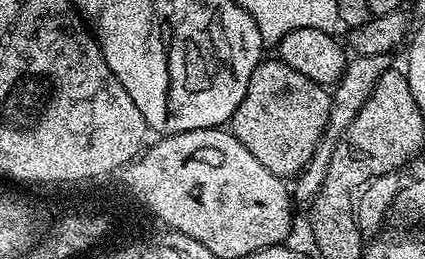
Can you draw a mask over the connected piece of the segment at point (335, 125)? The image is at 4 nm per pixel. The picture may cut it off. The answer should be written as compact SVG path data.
M358 55L346 62L345 72L341 74L341 80L331 91L329 126L325 128L325 138L319 141L319 145L315 149L309 164L301 170L300 175L296 176L294 183L297 184L292 184L291 195L298 204L308 204L319 193L319 189L327 177L327 169L331 165L331 157L337 148L334 141L341 138L341 134L349 128L351 121L355 121L359 109L363 109L363 105L367 105L367 101L375 89L375 81L379 81L379 77L383 77L383 73L390 70L391 63L389 62L391 62L391 59L387 55Z

